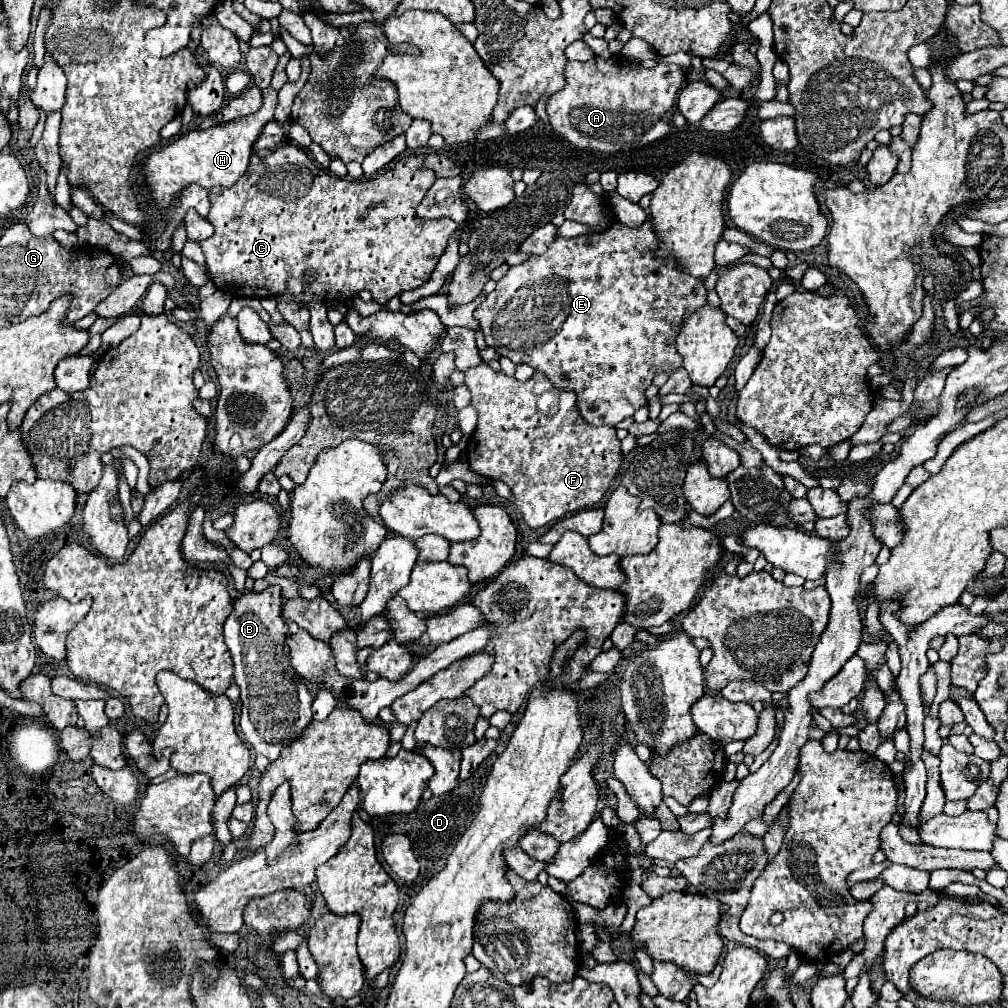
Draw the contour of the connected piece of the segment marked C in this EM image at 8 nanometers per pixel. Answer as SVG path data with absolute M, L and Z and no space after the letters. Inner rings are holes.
M285 144L263 158L253 154L249 170L231 188L209 190L211 212L207 220L213 224L215 234L201 242L209 278L217 290L231 298L279 296L285 292L287 280L295 276L305 286L303 302L311 298L323 302L347 300L361 290L369 290L381 306L403 290L419 288L431 278L439 256L447 248L449 236L459 228L449 218L421 220L415 216L415 208L435 182L435 174L423 166L423 158L423 154L405 154L393 170L387 168L375 174L375 178L349 182L323 170L307 152L293 144ZM305 268L317 272L309 286L303 280Z

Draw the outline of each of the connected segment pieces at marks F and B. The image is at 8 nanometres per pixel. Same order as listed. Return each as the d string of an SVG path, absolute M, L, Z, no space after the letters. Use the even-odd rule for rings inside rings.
M485 362L479 364L479 366L475 366L475 368L469 368L469 370L465 372L465 384L467 384L467 388L471 390L471 406L475 406L477 412L479 412L477 428L475 428L473 436L469 438L469 446L467 446L467 462L469 462L469 466L471 466L473 472L477 472L477 474L481 474L481 476L485 476L485 478L489 478L489 480L505 482L505 484L513 490L513 494L515 494L515 506L517 506L517 510L523 514L523 520L525 520L531 528L541 528L541 526L545 526L545 524L549 524L549 522L553 522L553 520L565 518L565 516L569 516L569 514L575 514L575 512L579 512L579 510L583 510L583 508L587 508L587 506L595 506L595 504L605 496L605 492L607 492L607 488L609 488L609 484L611 484L611 480L613 480L613 476L615 476L615 472L617 472L617 468L619 468L619 464L621 464L621 460L623 460L621 442L619 442L619 438L615 436L615 428L613 428L613 426L595 428L595 426L589 426L589 424L581 418L581 414L577 412L577 404L575 404L575 394L573 394L573 392L561 390L561 388L553 386L553 384L545 378L545 374L541 374L541 372L535 372L527 382L519 382L519 380L515 380L515 378L507 378L503 372L495 372L495 370L493 370L489 364L485 364Z
M269 586L269 588L265 588L263 592L257 592L257 590L243 590L243 592L237 592L235 598L233 598L233 612L227 616L227 620L225 620L225 624L223 624L225 644L229 646L231 656L233 656L233 662L235 662L235 684L237 684L239 690L241 690L241 716L239 716L239 728L241 728L243 740L245 740L247 746L251 746L257 754L267 756L271 762L279 758L283 736L299 736L299 734L309 726L309 722L311 722L311 702L313 702L313 696L311 696L311 692L309 692L305 680L293 670L293 666L291 666L291 662L289 662L289 646L287 646L287 642L285 642L285 640L289 638L289 628L287 628L287 624L285 624L283 618L281 618L281 604L283 604L283 600L281 600L279 586Z

